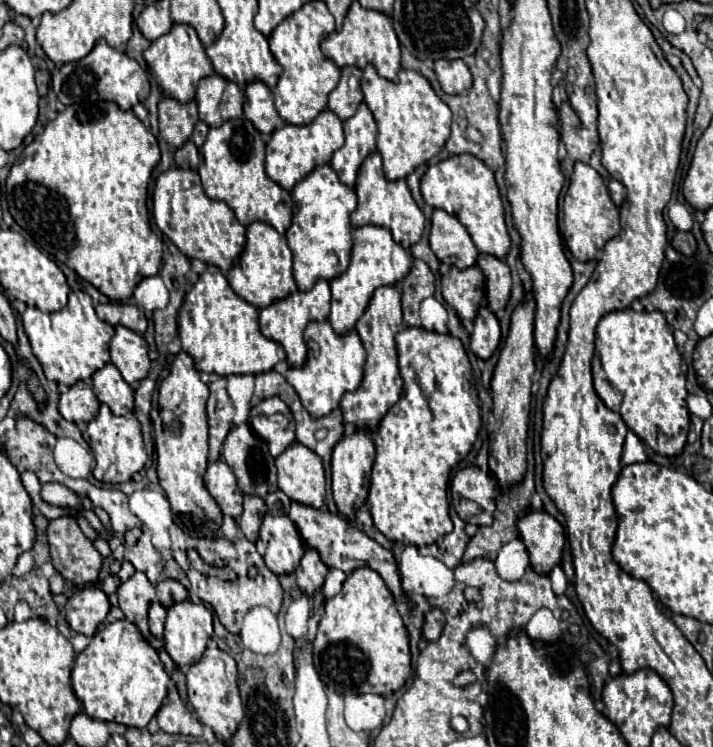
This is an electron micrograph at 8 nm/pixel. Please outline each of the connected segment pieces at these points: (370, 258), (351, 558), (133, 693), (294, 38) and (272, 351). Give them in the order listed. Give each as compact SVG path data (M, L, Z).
M365 225L353 229L353 253L351 253L351 263L349 269L333 279L331 285L331 315L329 323L337 335L347 335L349 331L355 329L355 323L359 317L365 313L373 291L383 285L397 285L399 281L405 279L405 275L411 269L411 257L407 251L393 241L389 229L385 227L375 227L375 225Z
M293 503L291 511L289 511L289 519L299 527L299 533L303 537L303 541L315 549L321 557L321 561L331 567L331 569L341 569L347 575L359 567L371 567L375 569L383 581L387 583L387 587L391 589L391 593L397 599L405 599L405 591L401 587L401 577L399 577L399 569L395 563L395 557L389 549L381 547L379 543L375 543L373 539L369 539L363 531L355 529L347 519L333 515L329 511L321 511L321 509L313 509L313 507L305 507L301 503Z
M127 619L101 627L89 647L77 655L71 671L71 687L83 703L83 711L99 721L115 721L127 727L147 727L167 697L171 677L159 653L147 643L137 625Z
M311 1L303 9L287 17L269 37L269 49L275 61L283 67L279 83L273 87L275 109L289 125L309 125L321 111L327 109L327 97L337 87L341 71L323 57L321 41L335 31L335 19L323 1Z
M209 265L193 289L187 293L183 307L179 309L179 339L183 351L193 359L195 369L203 373L227 375L257 375L271 371L285 359L285 351L279 343L265 339L259 331L259 309L239 299L229 287L227 279L217 267Z

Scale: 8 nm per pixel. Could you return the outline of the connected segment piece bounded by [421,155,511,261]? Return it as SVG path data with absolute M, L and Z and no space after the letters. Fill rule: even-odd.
M457 155L453 159L445 159L437 165L431 165L421 179L421 193L429 207L443 209L453 217L457 215L457 219L469 231L479 253L493 255L505 261L511 245L505 225L505 209L499 197L493 171L485 163L481 163L473 155Z

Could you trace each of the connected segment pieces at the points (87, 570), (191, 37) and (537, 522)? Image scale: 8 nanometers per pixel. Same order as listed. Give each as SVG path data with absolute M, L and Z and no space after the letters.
M73 517L53 519L47 529L53 567L79 587L97 581L103 565L101 553L93 547L91 539L83 535Z
M173 25L173 29L167 35L161 35L151 43L151 47L145 51L145 61L149 65L149 73L159 83L163 95L179 101L189 103L195 99L195 87L203 77L213 75L213 65L209 63L209 57L205 55L205 47L201 45L197 33L189 25Z
M531 511L519 521L519 533L527 547L533 571L547 575L555 565L561 563L565 545L563 527L549 513Z

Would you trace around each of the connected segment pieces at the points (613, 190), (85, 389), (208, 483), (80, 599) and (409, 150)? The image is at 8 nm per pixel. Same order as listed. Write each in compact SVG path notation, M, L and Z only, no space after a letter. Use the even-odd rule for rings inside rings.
M611 179L611 181L609 181L609 193L611 193L613 203L615 203L617 207L621 207L621 203L625 201L625 187L623 187L619 181Z
M77 381L75 385L69 387L67 393L61 395L59 411L67 421L89 423L99 411L99 401L89 383Z
M219 459L209 463L205 471L205 487L225 515L231 515L233 519L241 517L243 495L241 495L241 489L237 487L237 479L231 467L225 461Z
M85 587L67 599L67 623L75 633L93 637L99 623L105 621L109 607L109 599L99 587Z
M367 65L361 79L365 105L377 123L377 151L383 157L383 171L389 181L399 181L411 175L419 165L435 157L451 135L451 111L437 97L429 81L417 71L401 69L399 81L387 81L377 75L373 65Z

